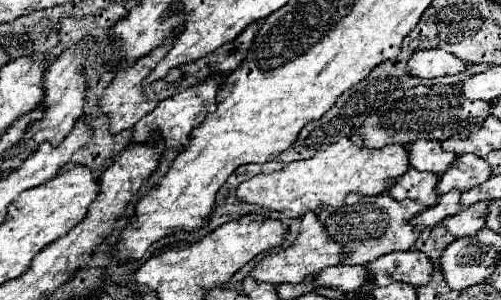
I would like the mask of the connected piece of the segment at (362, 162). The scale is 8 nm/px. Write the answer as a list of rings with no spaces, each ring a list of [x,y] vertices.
[[[361,135],[343,137],[335,145],[315,153],[311,159],[295,161],[281,171],[269,175],[255,175],[243,181],[237,189],[237,197],[245,203],[261,205],[271,211],[281,211],[293,219],[303,217],[307,211],[315,211],[319,219],[325,221],[345,203],[345,195],[349,193],[365,197],[387,193],[387,183],[399,181],[399,177],[405,175],[405,171],[411,165],[407,151],[409,149],[405,145],[389,145],[385,149],[363,149]]]

